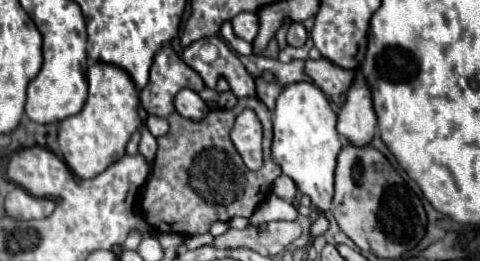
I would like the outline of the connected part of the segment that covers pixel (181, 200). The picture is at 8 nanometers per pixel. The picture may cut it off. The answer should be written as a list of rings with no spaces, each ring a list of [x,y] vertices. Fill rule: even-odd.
[[[257,97],[239,99],[235,109],[215,109],[203,121],[191,121],[171,113],[169,133],[157,139],[157,157],[143,193],[143,213],[151,227],[183,235],[207,233],[213,221],[231,221],[233,217],[251,217],[253,211],[271,193],[273,181],[281,175],[279,165],[265,157],[259,171],[249,171],[235,151],[229,133],[235,117],[245,107],[265,107]]]

